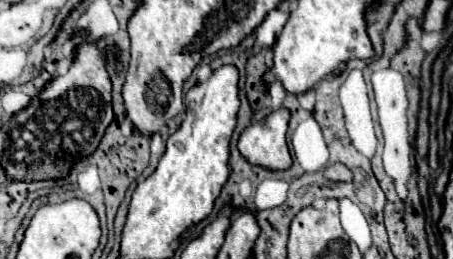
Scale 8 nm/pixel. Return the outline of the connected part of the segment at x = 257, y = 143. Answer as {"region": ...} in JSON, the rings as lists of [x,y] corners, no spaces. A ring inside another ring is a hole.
{"region":[[[281,107],[269,113],[263,121],[253,123],[239,137],[239,151],[243,157],[267,169],[289,169],[291,155],[287,147],[287,125],[291,119],[291,111]]]}

